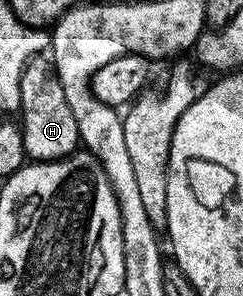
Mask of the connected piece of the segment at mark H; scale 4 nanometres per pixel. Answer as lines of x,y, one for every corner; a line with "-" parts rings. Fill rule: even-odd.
46,54
28,59
21,73
21,101
17,119
23,129
23,144
28,160
48,163
54,159
66,159
80,150
79,130
73,118
73,109
69,109
69,100
65,98
65,89
61,89
55,64

